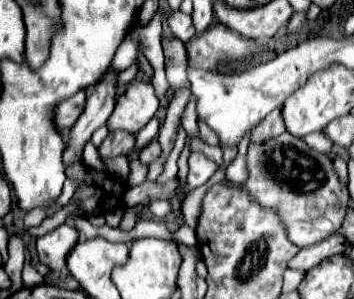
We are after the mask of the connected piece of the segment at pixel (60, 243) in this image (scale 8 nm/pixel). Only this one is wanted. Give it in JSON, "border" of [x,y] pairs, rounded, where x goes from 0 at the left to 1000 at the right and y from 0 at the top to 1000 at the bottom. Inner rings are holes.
{"border":[[[189,746],[167,753],[161,766],[138,773],[121,793],[105,793],[110,873],[150,900],[150,913],[138,913],[138,926],[184,926],[189,920],[184,860],[189,860],[195,833],[218,813],[218,799],[223,799],[223,773]]]}

